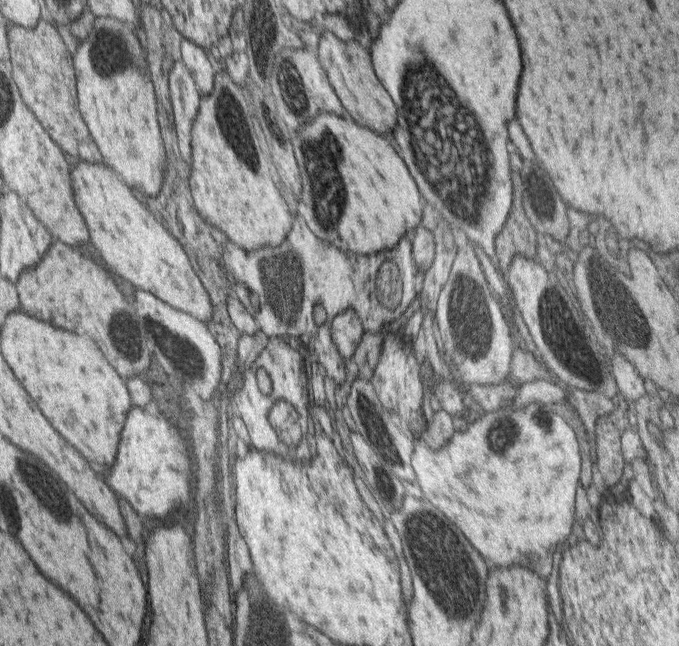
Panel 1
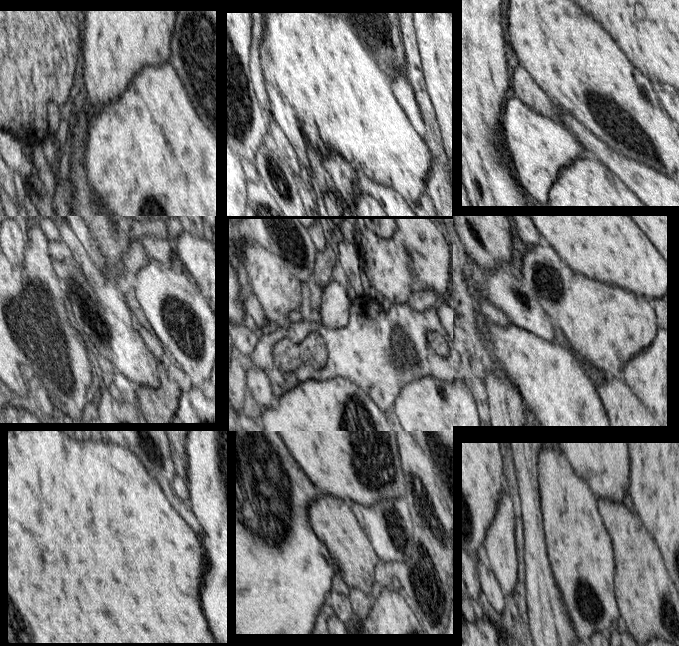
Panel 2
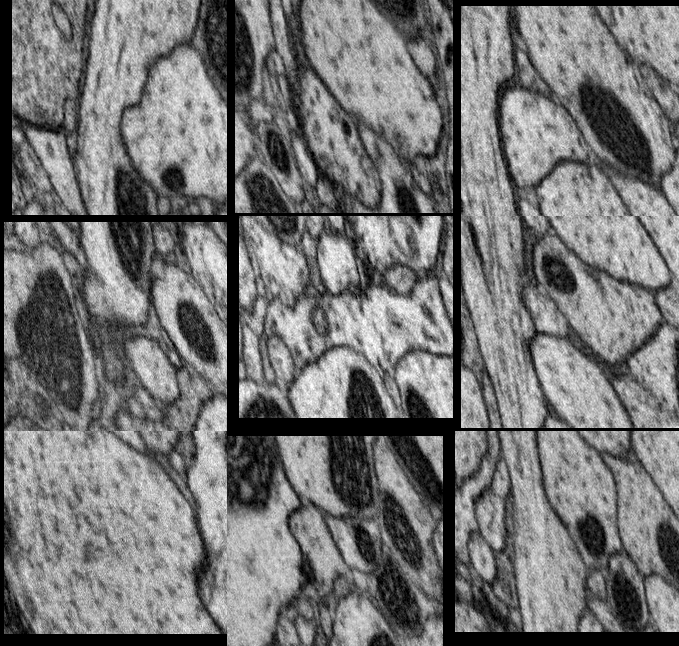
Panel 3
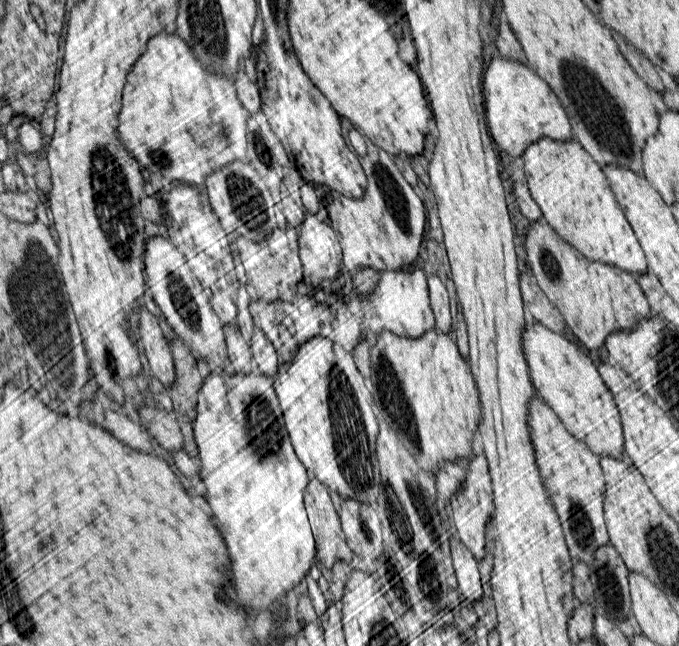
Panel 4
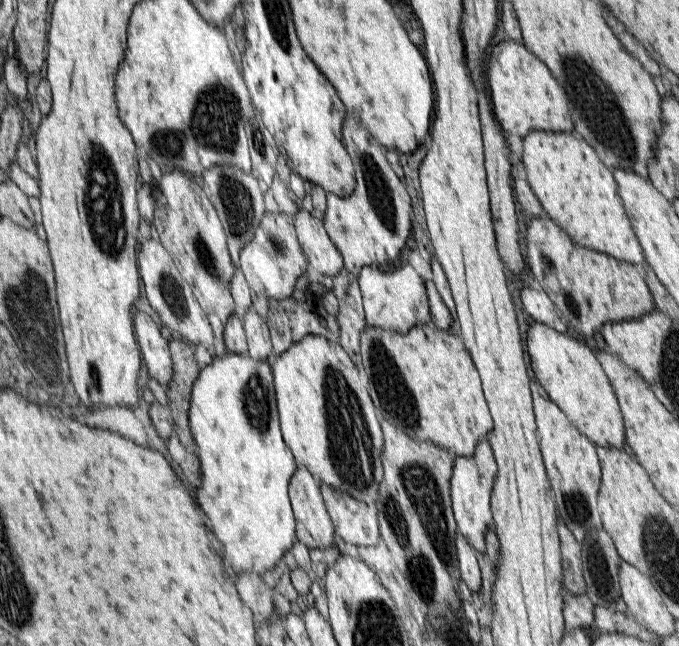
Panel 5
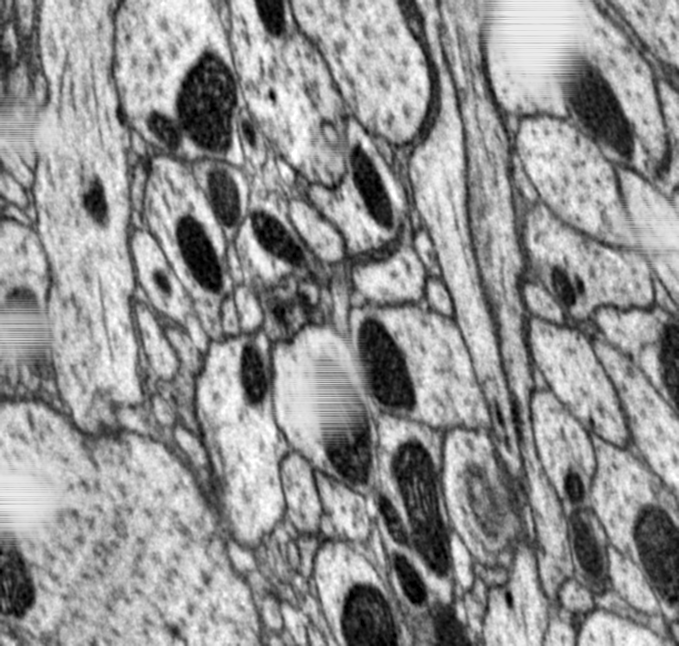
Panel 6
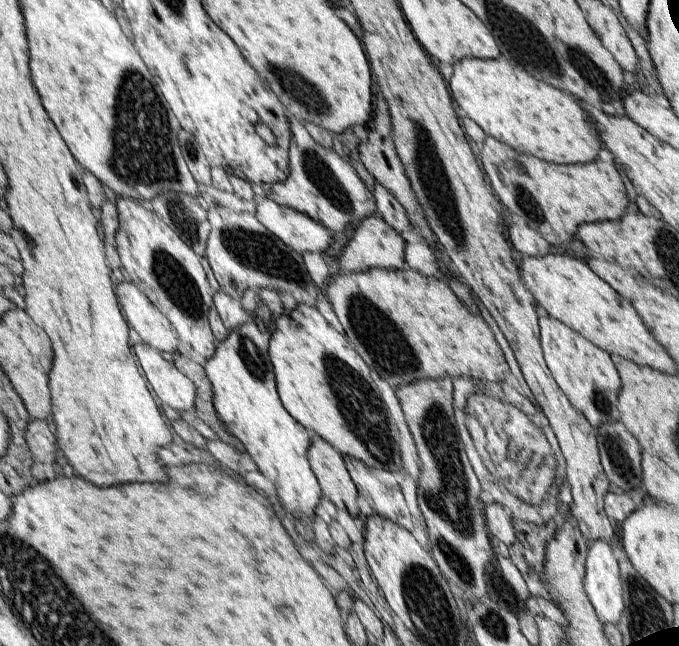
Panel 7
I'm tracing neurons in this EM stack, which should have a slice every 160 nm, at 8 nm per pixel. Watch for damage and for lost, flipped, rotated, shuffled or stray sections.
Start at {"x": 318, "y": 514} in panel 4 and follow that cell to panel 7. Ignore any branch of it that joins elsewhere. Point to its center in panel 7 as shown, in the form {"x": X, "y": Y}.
{"x": 337, "y": 483}

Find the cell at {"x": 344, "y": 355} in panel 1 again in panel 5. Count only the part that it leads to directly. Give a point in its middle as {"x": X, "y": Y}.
{"x": 323, "y": 255}

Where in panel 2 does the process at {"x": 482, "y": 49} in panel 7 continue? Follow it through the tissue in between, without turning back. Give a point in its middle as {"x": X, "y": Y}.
{"x": 537, "y": 146}

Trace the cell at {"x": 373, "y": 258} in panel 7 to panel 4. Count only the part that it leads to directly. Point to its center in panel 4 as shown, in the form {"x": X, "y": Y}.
{"x": 400, "y": 303}

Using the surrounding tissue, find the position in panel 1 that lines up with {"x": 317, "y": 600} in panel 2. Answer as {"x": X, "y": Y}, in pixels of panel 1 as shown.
{"x": 396, "y": 45}

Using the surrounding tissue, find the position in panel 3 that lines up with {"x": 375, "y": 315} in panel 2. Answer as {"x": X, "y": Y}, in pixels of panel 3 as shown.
{"x": 379, "y": 294}

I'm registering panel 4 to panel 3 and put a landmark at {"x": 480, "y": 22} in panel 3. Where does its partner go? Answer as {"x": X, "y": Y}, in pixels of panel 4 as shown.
{"x": 465, "y": 16}

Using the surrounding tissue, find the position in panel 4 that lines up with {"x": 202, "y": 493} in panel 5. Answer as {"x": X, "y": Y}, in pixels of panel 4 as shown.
{"x": 213, "y": 491}

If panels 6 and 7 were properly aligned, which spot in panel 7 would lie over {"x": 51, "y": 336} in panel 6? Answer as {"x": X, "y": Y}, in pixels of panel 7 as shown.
{"x": 71, "y": 411}

